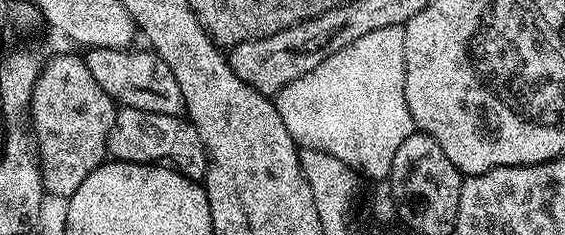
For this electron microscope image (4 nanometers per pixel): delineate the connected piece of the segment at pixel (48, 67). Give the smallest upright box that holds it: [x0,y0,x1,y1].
[31,53,118,199]

